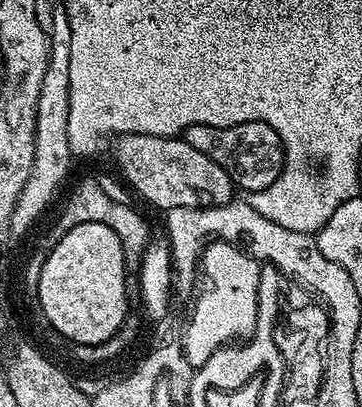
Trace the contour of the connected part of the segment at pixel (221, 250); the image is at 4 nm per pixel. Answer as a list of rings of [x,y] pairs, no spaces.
[[[216,243],[208,255],[201,257],[203,275],[212,280],[213,289],[201,293],[192,306],[182,349],[190,368],[199,369],[211,355],[220,352],[223,345],[252,338],[257,329],[259,271],[262,264],[240,246]]]

